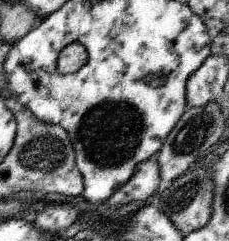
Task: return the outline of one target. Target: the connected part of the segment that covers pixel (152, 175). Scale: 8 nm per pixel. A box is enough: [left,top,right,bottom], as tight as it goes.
[110,153,160,205]

